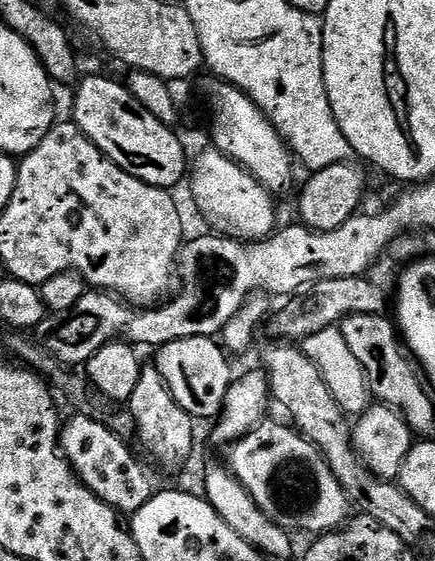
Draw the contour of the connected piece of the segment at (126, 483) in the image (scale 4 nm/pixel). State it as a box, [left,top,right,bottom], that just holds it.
[59,414,155,514]

